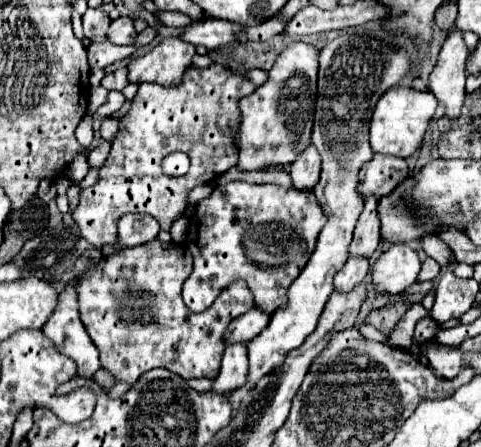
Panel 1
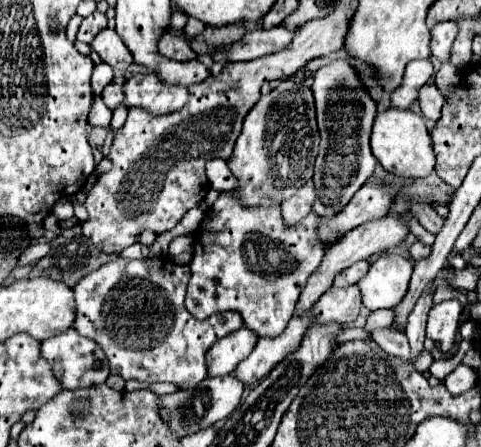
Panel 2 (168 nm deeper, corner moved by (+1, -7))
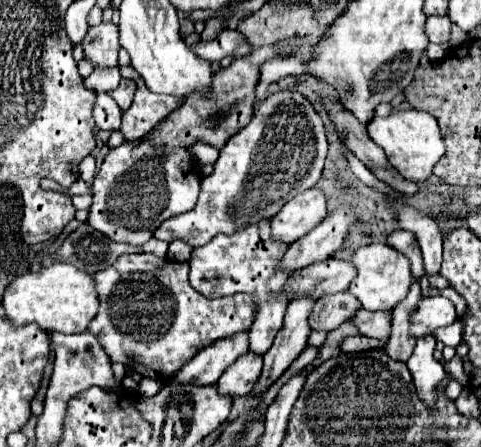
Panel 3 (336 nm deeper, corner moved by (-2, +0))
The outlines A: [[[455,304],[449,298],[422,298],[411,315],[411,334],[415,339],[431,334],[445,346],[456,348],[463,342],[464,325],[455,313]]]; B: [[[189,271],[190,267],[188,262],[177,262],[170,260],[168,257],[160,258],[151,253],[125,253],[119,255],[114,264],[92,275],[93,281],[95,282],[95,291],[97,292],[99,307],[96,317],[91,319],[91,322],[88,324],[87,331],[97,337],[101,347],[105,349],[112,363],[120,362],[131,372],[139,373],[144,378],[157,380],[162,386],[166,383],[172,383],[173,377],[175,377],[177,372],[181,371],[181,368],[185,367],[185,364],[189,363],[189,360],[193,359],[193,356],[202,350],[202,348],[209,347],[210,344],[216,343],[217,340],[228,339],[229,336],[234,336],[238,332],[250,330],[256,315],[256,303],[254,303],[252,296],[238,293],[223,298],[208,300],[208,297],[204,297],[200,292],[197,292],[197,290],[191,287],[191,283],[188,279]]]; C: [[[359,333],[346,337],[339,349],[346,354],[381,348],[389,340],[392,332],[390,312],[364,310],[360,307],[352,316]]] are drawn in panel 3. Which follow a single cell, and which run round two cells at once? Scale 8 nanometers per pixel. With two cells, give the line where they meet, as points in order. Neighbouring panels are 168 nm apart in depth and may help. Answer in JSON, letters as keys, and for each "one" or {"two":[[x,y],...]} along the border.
{"A":{"two":[[458,319],[449,325],[437,328],[432,335]]},"B":"one","C":{"two":[[359,333],[375,337],[383,345]]}}

